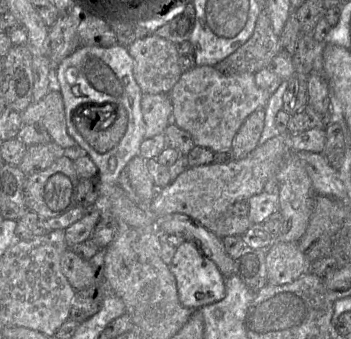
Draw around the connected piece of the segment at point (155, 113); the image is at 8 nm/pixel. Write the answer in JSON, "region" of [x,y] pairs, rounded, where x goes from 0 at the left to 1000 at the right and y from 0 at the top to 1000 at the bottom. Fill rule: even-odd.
{"region":[[[407,277],[402,322],[413,363],[413,407],[467,392],[490,360],[490,304],[479,277]]]}

